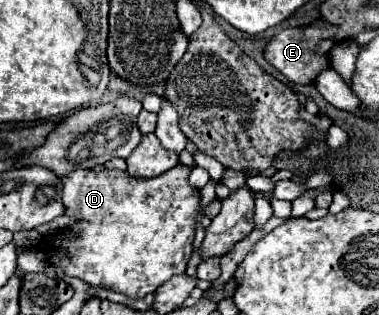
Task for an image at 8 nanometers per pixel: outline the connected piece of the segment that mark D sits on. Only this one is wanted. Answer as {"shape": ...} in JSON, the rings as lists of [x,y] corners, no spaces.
{"shape":[[[177,165],[169,169],[165,175],[157,179],[135,179],[127,171],[73,171],[61,177],[63,181],[63,203],[67,207],[67,215],[79,219],[73,227],[79,237],[63,243],[57,251],[47,247],[47,275],[55,277],[55,267],[63,267],[69,277],[83,279],[91,285],[107,287],[125,295],[145,297],[153,293],[159,285],[169,281],[173,275],[183,275],[187,269],[187,261],[193,253],[193,239],[197,229],[197,215],[201,205],[201,195],[187,181],[191,169],[185,165]]]}

